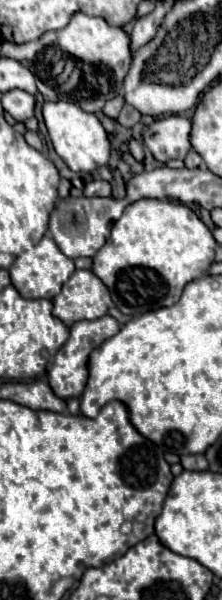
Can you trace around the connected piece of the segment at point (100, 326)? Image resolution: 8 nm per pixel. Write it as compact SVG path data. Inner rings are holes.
M104 315L100 319L94 321L78 321L70 327L70 337L68 341L62 345L62 349L56 353L50 369L48 369L48 383L52 387L52 391L60 397L60 399L70 399L70 397L80 397L88 379L88 371L86 371L86 361L92 349L100 347L106 339L110 339L112 335L116 335L120 331L120 325L116 319L112 319L110 315Z

